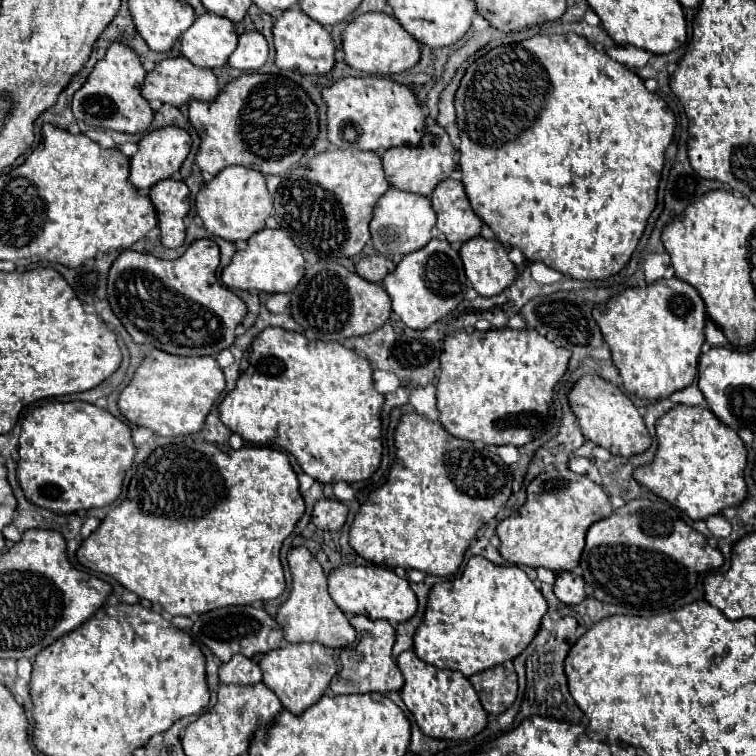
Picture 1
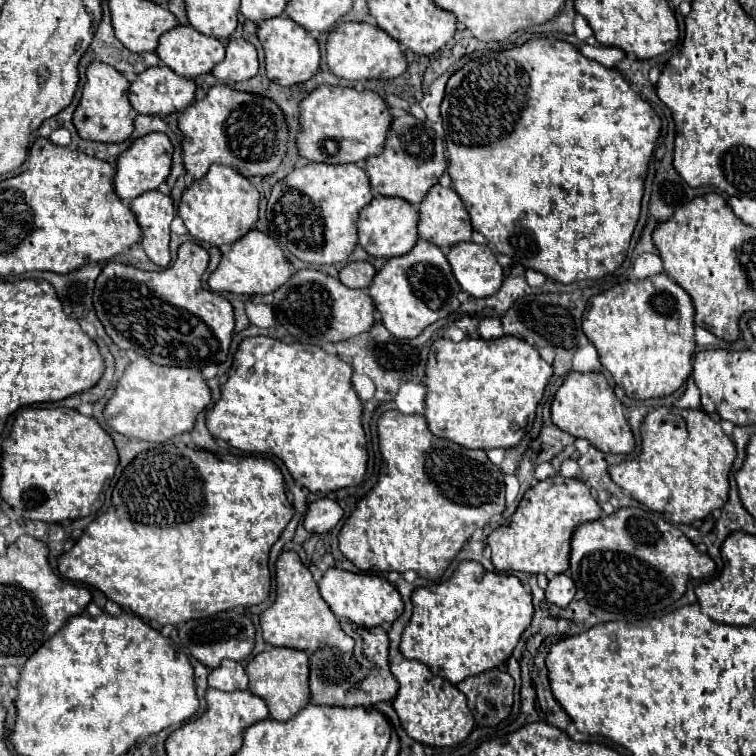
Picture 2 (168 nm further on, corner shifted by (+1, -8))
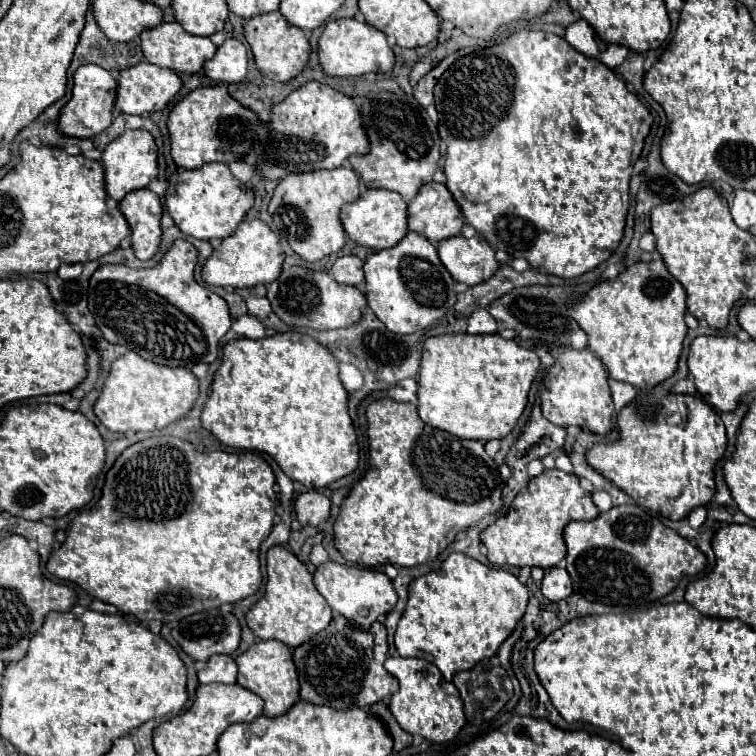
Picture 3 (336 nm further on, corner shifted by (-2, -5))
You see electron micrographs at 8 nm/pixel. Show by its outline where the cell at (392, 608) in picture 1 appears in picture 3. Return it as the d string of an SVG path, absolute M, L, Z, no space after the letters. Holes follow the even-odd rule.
M329 560L317 566L313 582L333 612L345 616L349 622L361 626L363 630L367 630L381 614L387 614L397 602L397 594L393 590L391 580L381 570L373 570L373 568L343 566Z

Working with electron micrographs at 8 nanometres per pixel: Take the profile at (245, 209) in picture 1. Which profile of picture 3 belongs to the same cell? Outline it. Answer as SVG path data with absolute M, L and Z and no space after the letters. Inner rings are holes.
M209 162L195 170L183 170L169 178L167 192L163 196L163 210L173 218L175 226L193 238L213 240L227 238L245 218L253 206L253 192L241 184L227 168L227 164Z

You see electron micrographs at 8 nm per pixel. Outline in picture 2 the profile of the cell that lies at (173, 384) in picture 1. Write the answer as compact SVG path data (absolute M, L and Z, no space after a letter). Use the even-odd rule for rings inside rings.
M138 357L128 365L118 381L118 387L104 409L104 419L108 427L126 437L164 443L174 435L192 431L198 413L206 409L210 401L212 393L200 369L162 367L146 357Z

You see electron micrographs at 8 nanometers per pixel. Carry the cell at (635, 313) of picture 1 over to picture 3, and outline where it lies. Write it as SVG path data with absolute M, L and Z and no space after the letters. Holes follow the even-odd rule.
M651 260L651 262L635 262L627 266L623 272L619 272L613 280L601 280L597 286L593 286L585 298L573 306L571 316L577 320L577 324L587 334L587 348L597 354L597 358L603 362L603 366L609 372L609 378L633 384L635 388L643 388L643 382L647 388L657 386L659 382L673 376L677 370L681 344L687 334L687 324L683 320L685 316L685 290L683 286L669 274L663 260Z

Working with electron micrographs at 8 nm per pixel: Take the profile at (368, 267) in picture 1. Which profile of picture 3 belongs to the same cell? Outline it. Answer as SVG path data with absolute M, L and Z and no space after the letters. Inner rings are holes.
M349 254L349 256L339 256L331 268L333 278L341 284L361 284L363 282L363 260Z

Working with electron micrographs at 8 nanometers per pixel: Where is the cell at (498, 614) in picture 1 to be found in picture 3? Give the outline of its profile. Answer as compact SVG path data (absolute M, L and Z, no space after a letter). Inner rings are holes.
M451 552L443 560L439 570L433 570L429 574L411 580L409 600L393 638L395 648L401 656L415 656L435 664L441 670L443 678L451 680L455 672L471 668L483 658L495 656L501 642L511 636L517 622L523 618L527 608L527 598L529 598L527 586L521 584L509 570L485 566L465 554Z

